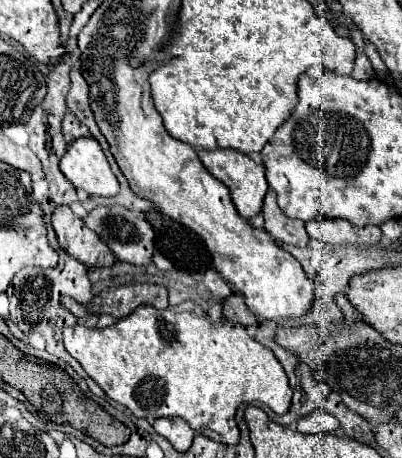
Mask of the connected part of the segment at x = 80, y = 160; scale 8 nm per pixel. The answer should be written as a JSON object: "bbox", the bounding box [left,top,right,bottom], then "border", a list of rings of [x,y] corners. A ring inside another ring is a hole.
{"bbox":[59,138,119,196],"border":[[[75,138],[63,158],[59,160],[61,172],[83,188],[89,196],[115,196],[119,182],[95,138]]]}

